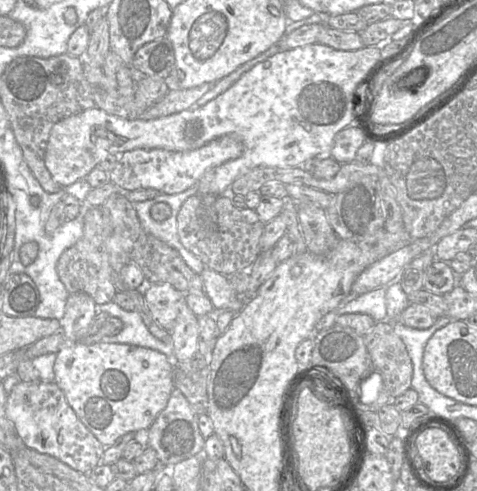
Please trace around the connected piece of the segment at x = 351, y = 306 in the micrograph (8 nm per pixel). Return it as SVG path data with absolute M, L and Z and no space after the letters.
M379 287L359 296L351 296L350 292L350 298L347 299L337 310L332 311L337 311L337 315L349 313L364 313L369 315L375 322L388 321L385 303L385 292L386 287Z

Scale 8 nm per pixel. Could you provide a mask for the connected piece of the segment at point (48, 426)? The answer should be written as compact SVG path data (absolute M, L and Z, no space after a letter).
M19 381L7 396L6 417L13 423L16 433L27 447L51 455L79 472L89 474L101 462L106 447L79 419L55 382Z

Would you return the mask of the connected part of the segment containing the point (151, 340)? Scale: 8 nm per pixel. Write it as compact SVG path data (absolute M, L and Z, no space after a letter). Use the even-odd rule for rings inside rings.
M115 301L98 305L97 312L102 311L111 317L117 317L123 322L122 331L110 337L105 337L101 342L122 343L150 348L161 352L168 358L173 358L173 345L171 342L162 342L155 338L145 326L137 311L126 311Z

